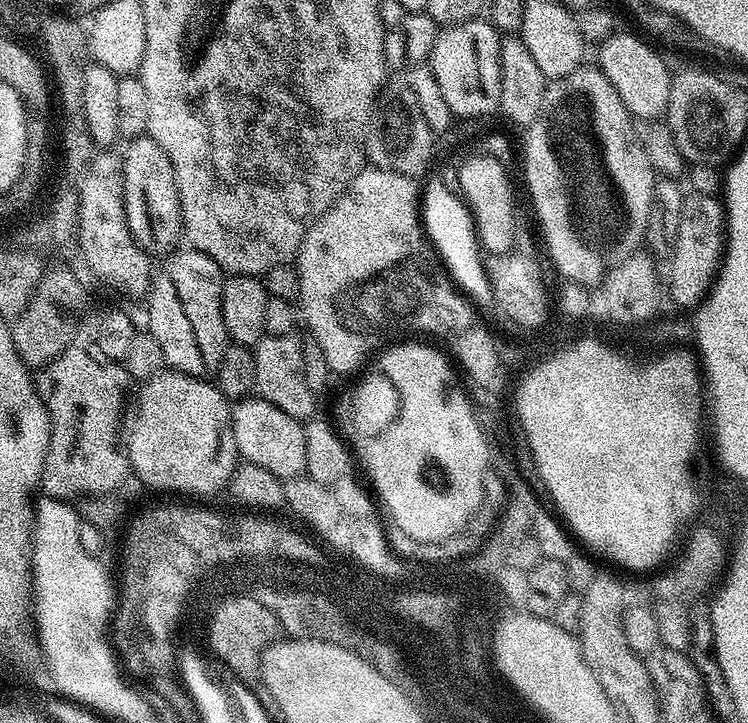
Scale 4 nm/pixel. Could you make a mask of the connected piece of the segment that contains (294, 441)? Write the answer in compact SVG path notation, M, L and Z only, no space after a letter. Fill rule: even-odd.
M245 398L232 408L232 433L236 439L237 453L247 463L270 470L285 482L305 475L306 434L299 420L290 418L278 406L263 398Z

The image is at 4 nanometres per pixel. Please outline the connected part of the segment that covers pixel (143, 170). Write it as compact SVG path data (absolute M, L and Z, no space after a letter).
M147 134L135 136L123 146L124 152L120 156L122 198L130 234L136 239L136 245L149 254L171 253L179 245L176 243L181 243L184 222L180 213L174 166L170 166L162 146L158 146L158 142L154 142Z

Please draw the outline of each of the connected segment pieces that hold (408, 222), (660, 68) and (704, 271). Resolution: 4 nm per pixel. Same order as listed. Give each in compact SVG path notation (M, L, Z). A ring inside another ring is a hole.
M365 166L348 183L347 190L321 216L316 217L304 233L298 253L298 308L303 323L305 320L312 331L309 332L311 339L322 346L322 354L326 354L326 362L333 374L352 372L360 363L363 365L391 332L455 334L473 327L473 305L469 297L449 276L424 231L422 200L416 184L417 181L411 176Z
M624 30L617 31L616 35L606 38L606 42L598 46L598 67L610 86L614 86L618 98L622 98L628 113L637 121L651 122L668 111L673 73L668 72L667 62L647 44L647 39L644 40Z
M689 195L682 206L682 218L678 221L678 242L674 242L674 250L670 257L672 265L666 274L666 292L672 295L672 300L677 304L677 309L695 309L704 303L709 292L712 291L713 283L718 275L718 269L722 264L722 253L726 248L726 208L723 203L719 204L716 196Z

